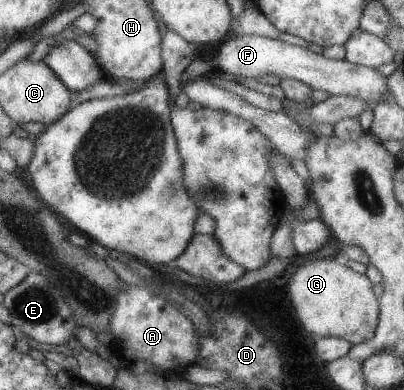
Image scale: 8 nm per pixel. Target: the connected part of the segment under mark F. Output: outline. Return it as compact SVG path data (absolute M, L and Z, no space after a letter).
M229 34L214 56L217 70L233 76L257 76L275 74L280 78L298 80L312 89L327 92L329 95L355 96L363 102L377 104L388 91L387 77L377 70L354 65L345 59L329 59L303 47L289 45L279 39L271 39L255 34Z

